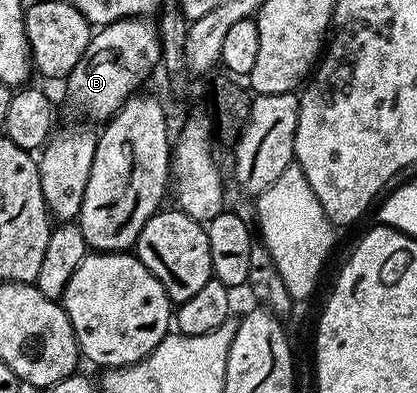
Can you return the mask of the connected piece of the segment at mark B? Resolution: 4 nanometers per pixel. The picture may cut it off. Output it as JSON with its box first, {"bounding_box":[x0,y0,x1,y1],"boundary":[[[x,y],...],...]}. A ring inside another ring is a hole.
{"bounding_box":[65,18,161,122],"boundary":[[[148,18],[124,19],[114,21],[93,31],[92,38],[86,53],[78,60],[78,65],[66,77],[65,86],[68,90],[68,98],[71,104],[84,110],[90,117],[107,122],[112,119],[119,108],[133,96],[136,88],[152,72],[152,67],[161,63],[160,40],[157,25]]]}

